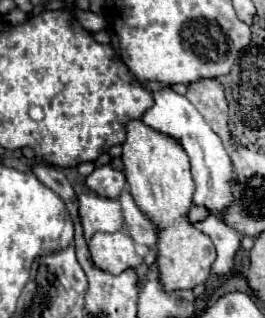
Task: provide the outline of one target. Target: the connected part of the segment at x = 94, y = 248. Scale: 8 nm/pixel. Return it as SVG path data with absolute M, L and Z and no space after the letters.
M96 232L88 242L88 248L94 264L108 274L120 274L142 264L142 256L136 252L134 240L126 232Z

